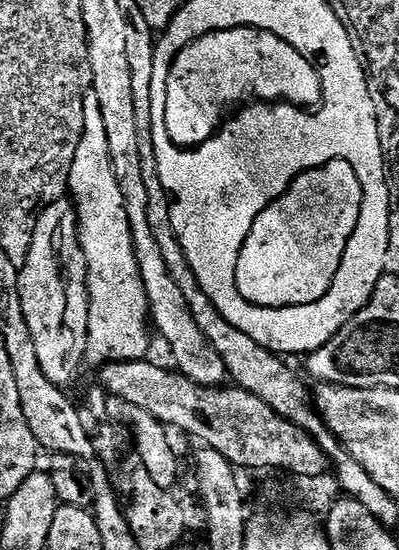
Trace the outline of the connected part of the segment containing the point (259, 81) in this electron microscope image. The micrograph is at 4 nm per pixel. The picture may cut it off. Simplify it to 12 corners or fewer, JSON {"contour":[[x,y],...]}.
{"contour":[[233,30],[214,46],[224,102],[316,106],[315,63],[280,38]]}

